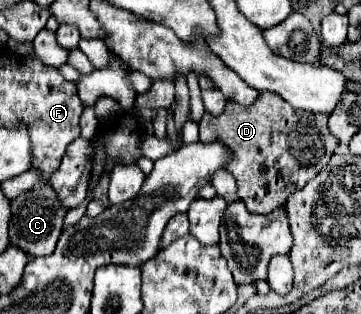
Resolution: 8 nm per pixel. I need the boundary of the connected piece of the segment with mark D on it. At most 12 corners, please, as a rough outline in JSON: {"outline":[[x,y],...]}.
{"outline":[[275,93],[199,121],[223,139],[239,199],[285,205],[329,163],[327,115]]}

